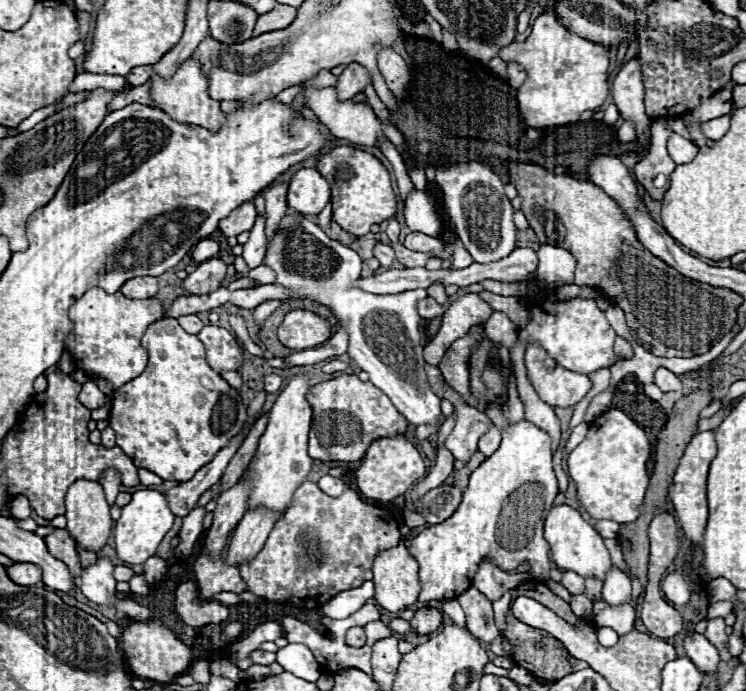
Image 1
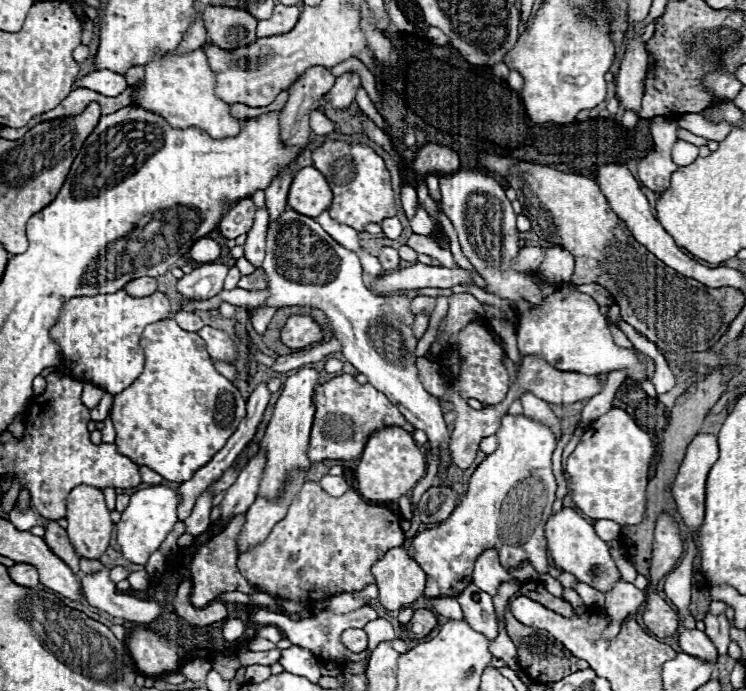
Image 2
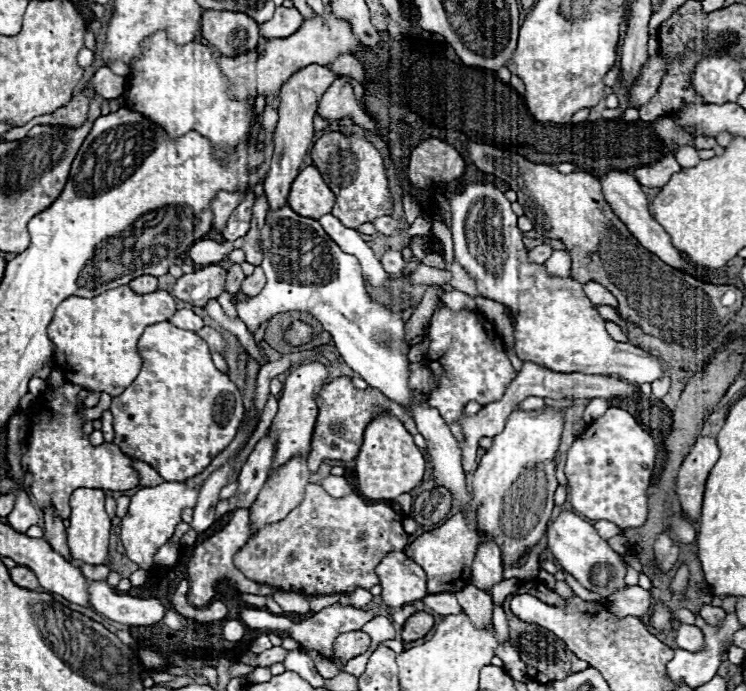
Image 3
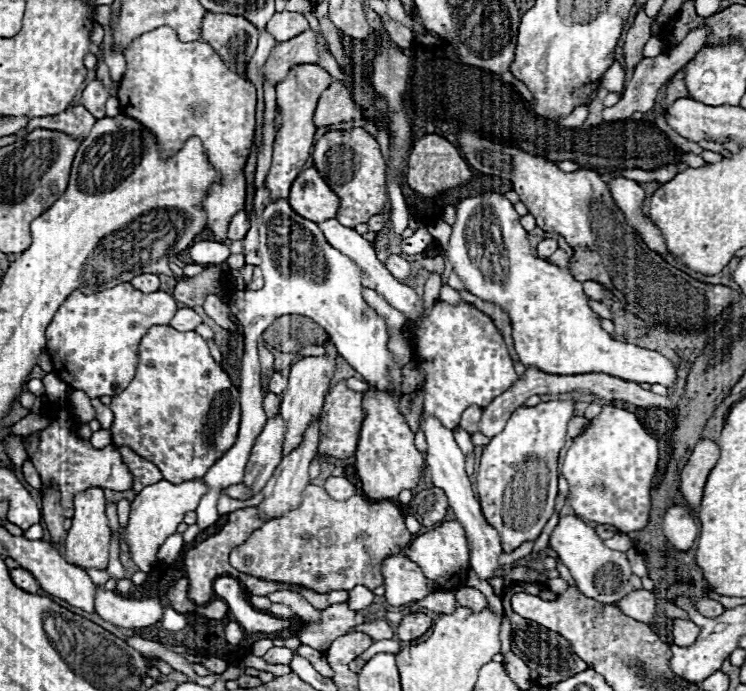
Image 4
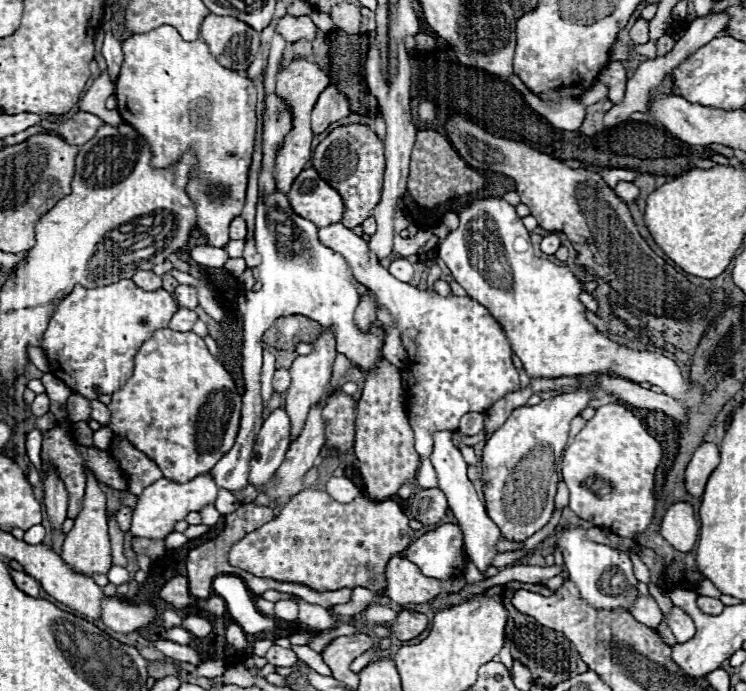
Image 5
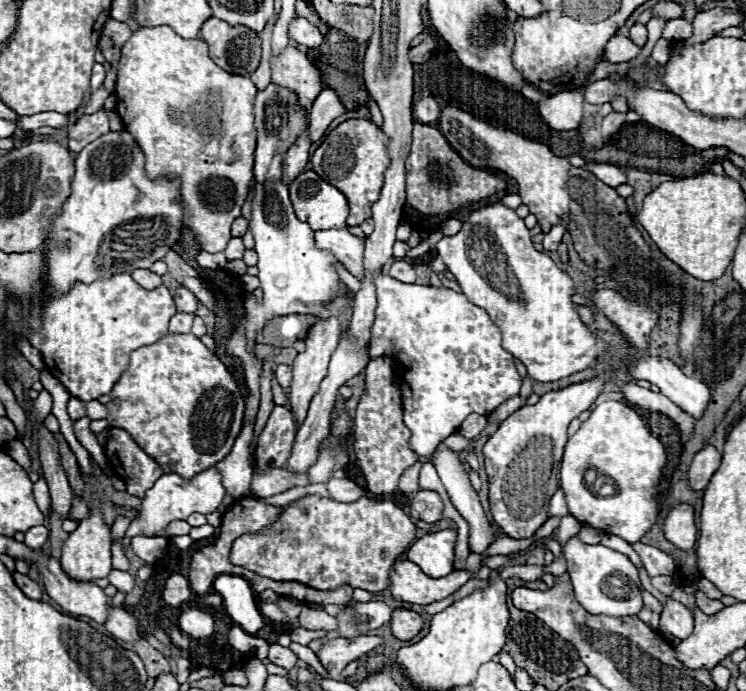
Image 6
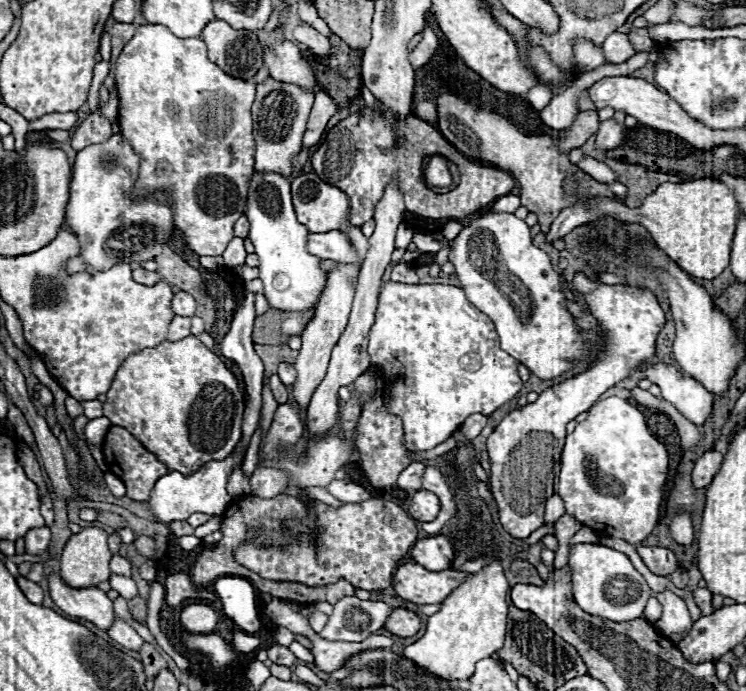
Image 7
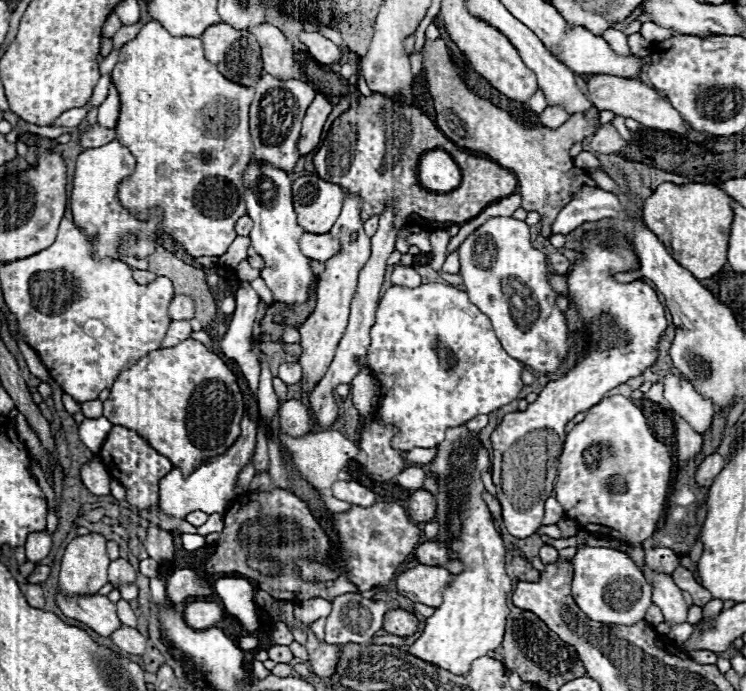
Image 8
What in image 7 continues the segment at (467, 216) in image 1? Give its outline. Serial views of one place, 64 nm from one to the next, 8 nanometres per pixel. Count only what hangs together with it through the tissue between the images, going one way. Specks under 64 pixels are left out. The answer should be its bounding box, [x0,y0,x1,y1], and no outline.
[412,214,714,428]

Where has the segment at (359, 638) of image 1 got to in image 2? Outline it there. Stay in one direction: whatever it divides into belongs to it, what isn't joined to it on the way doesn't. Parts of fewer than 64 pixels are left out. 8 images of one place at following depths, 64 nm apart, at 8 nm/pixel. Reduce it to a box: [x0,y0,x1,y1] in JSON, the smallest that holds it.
[342,628,368,652]

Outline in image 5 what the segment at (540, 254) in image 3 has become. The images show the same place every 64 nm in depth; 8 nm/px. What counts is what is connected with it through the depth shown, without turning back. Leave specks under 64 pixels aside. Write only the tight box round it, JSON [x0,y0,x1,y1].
[540,232,560,254]

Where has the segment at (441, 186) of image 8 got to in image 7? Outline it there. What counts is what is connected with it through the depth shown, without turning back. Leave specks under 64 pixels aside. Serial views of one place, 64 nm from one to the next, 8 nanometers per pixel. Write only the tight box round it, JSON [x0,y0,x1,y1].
[424,154,454,188]

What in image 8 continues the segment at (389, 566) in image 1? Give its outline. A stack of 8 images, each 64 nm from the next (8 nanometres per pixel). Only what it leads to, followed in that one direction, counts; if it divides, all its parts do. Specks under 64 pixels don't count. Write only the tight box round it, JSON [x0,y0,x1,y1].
[398,564,452,608]

